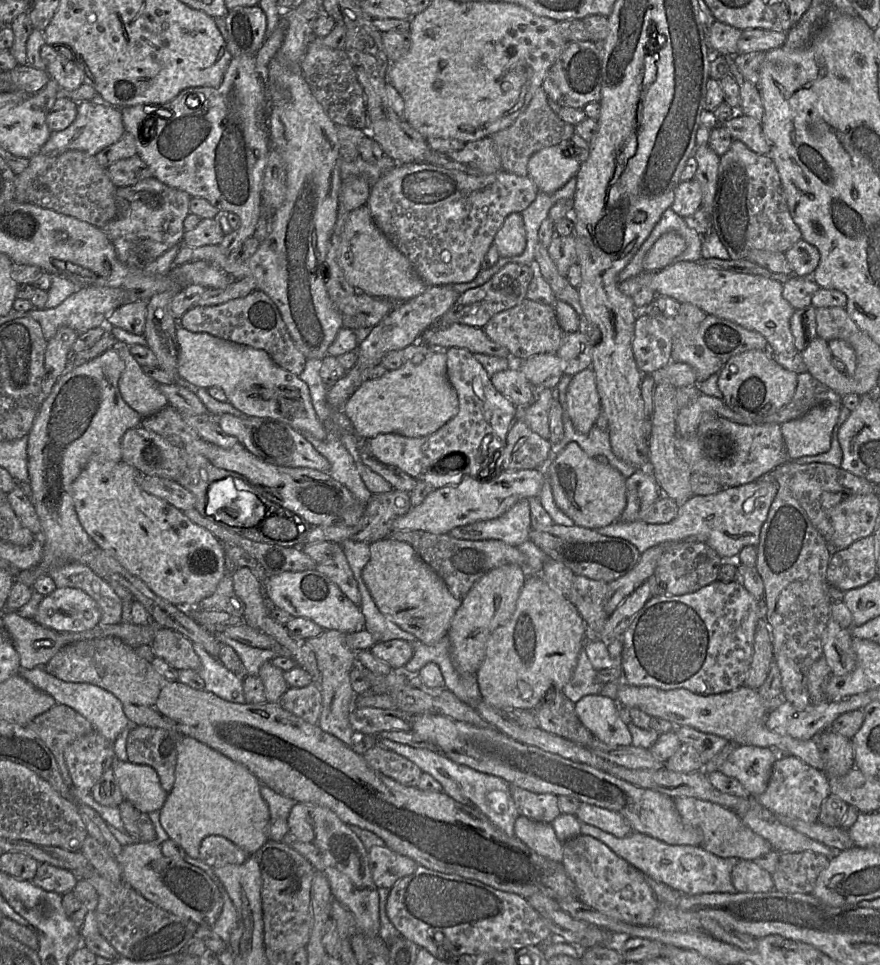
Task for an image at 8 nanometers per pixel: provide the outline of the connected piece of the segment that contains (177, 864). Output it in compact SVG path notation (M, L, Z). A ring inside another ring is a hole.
M136 842L124 845L116 858L125 884L144 898L174 915L189 919L200 926L211 927L218 919L223 898L215 883L200 868L184 859L166 857L156 842Z

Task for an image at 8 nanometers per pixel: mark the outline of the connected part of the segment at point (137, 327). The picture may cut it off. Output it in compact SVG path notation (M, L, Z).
M145 300L125 303L107 316L105 325L109 328L120 328L135 335L143 335L146 312Z

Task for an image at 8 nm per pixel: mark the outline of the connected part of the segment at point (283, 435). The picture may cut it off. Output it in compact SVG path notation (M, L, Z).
M232 414L215 416L223 432L237 438L250 453L271 464L282 467L304 467L329 473L330 464L313 445L289 424L272 418L236 417Z

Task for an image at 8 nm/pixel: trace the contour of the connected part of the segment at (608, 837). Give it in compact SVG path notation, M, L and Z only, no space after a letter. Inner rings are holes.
M581 823L581 835L591 836L607 845L617 856L621 857L645 876L662 882L671 888L678 890L684 895L697 895L704 893L736 893L731 881L731 872L734 866L740 861L735 857L718 857L701 846L692 845L670 845L658 839L639 832L632 831L624 838L617 838L595 826ZM688 855L699 856L704 864L686 870Z

